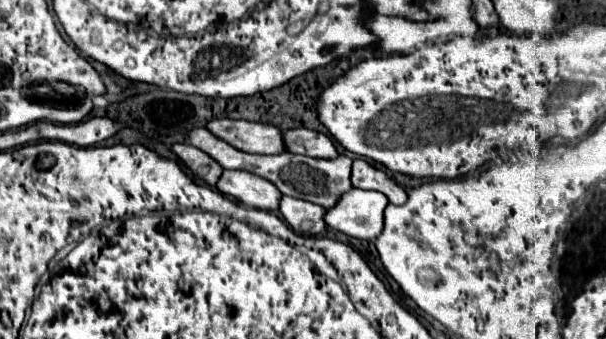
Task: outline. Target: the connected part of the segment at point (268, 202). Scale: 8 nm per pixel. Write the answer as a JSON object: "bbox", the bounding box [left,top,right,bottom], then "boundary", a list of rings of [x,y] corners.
{"bbox":[215,169,281,211],"boundary":[[[225,169],[215,189],[239,201],[245,207],[255,207],[255,209],[265,209],[265,211],[275,211],[281,199],[273,183],[267,183],[265,179],[259,179],[257,175],[251,175],[247,171]]]}

